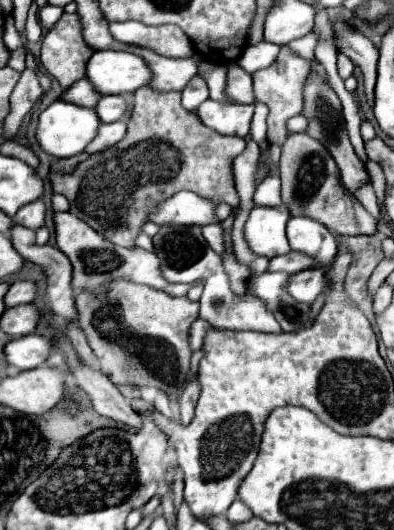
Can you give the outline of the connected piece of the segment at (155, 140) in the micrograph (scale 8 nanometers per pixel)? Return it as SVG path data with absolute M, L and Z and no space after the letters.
M144 86L134 92L132 100L134 108L128 118L128 134L122 142L104 152L92 154L72 174L50 174L54 192L64 194L70 200L70 212L80 216L80 220L106 236L112 244L132 248L136 246L134 240L142 232L142 224L148 220L152 206L156 208L156 204L168 200L168 196L174 196L180 190L196 192L198 196L214 200L216 204L224 200L232 204L232 208L238 208L240 198L232 184L230 166L232 160L244 152L246 142L238 136L220 136L218 132L212 132L208 126L204 126L196 114L182 108L180 92L156 92L152 86Z

